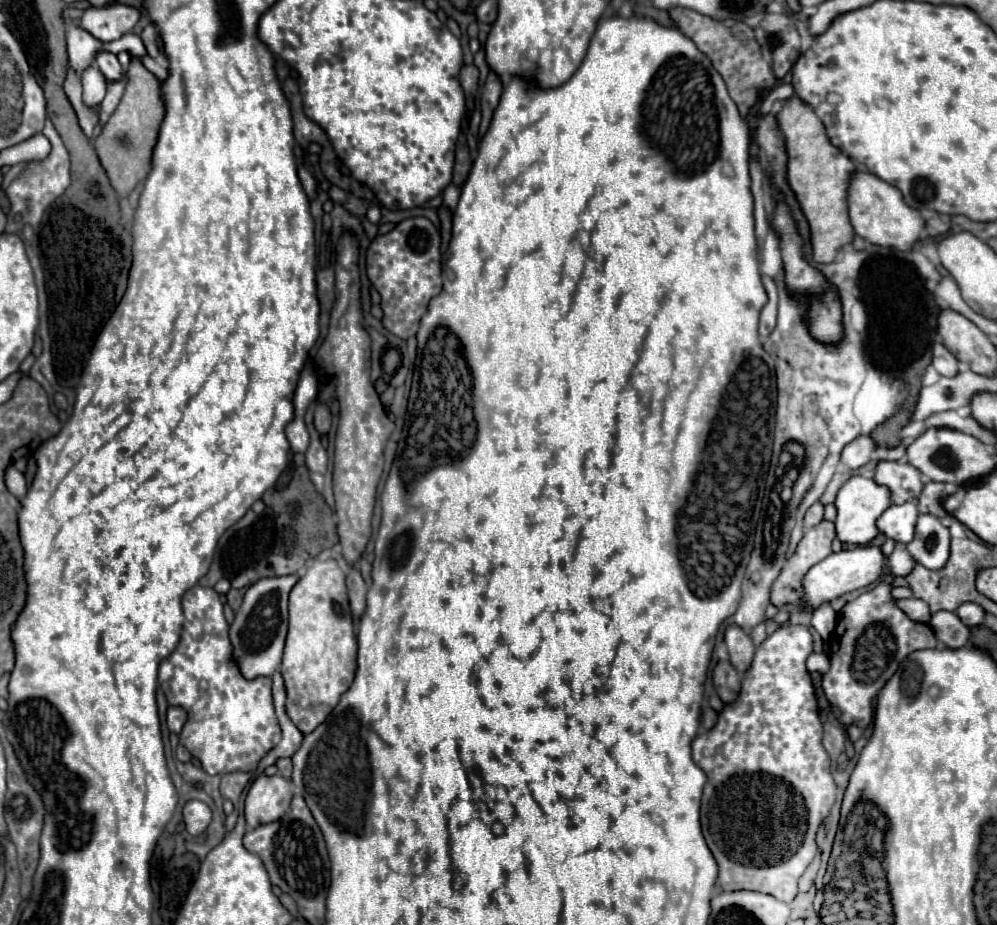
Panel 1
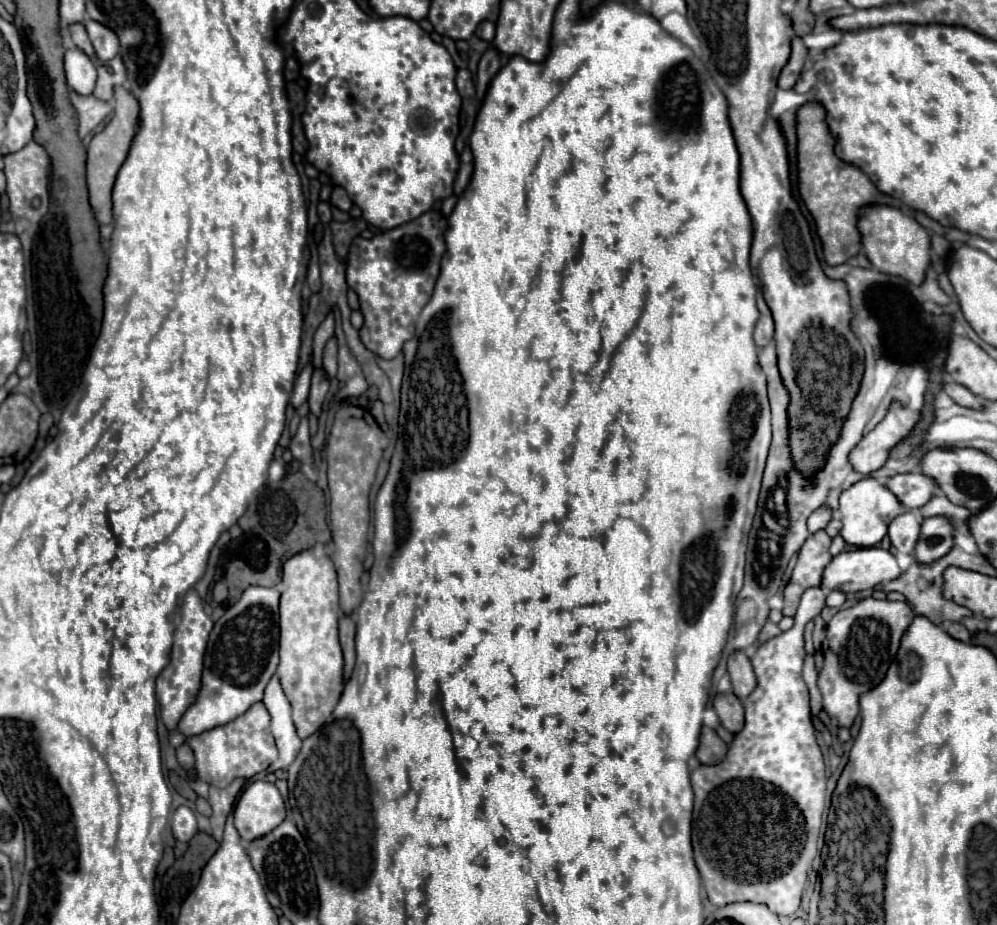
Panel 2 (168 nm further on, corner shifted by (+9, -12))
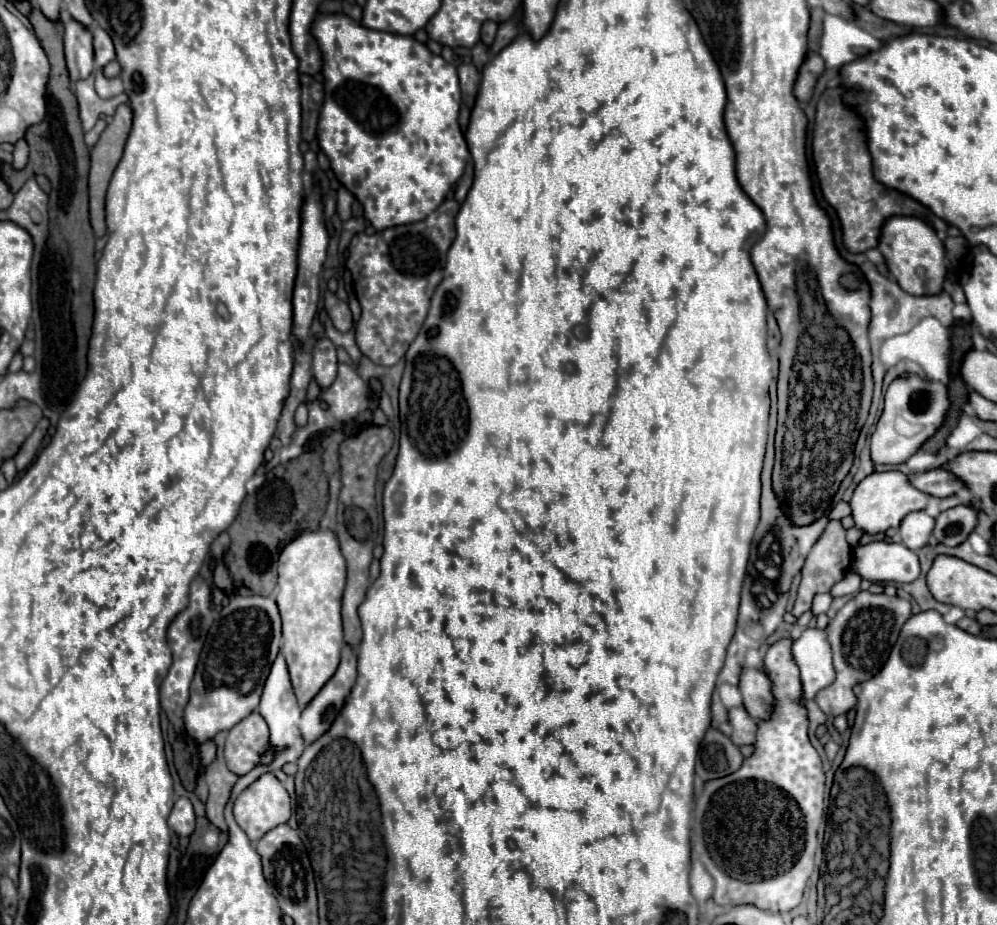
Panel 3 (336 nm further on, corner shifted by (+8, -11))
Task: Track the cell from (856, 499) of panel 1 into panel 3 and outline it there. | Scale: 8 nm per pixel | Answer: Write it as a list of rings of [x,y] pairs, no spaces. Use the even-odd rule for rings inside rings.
[[[897,470],[895,472],[873,472],[865,480],[861,480],[853,492],[851,508],[853,508],[855,526],[863,528],[867,534],[885,532],[887,528],[897,528],[909,512],[923,510],[929,500],[931,500],[931,494],[917,490],[911,484],[907,474],[897,472]]]

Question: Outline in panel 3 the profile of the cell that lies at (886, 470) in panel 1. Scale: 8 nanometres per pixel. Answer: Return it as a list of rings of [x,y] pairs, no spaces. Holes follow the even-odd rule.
[[[935,468],[935,470],[927,470],[927,472],[921,472],[921,474],[915,474],[915,476],[911,476],[911,484],[917,490],[929,492],[931,496],[937,496],[937,498],[953,496],[961,488],[965,488],[963,480],[959,480],[955,474],[951,474],[945,468]]]

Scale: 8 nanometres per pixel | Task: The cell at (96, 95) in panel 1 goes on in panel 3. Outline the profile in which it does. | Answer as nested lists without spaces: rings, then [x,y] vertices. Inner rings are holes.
[[[69,18],[65,22],[65,58],[73,82],[87,78],[93,72],[93,36],[81,22]]]

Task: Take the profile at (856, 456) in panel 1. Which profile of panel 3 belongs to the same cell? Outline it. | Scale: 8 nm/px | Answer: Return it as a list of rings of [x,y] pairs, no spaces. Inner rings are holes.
[[[917,374],[895,378],[885,394],[885,408],[871,436],[871,458],[875,464],[903,464],[925,440],[929,440],[943,424],[949,410],[949,390],[945,382],[925,380]]]

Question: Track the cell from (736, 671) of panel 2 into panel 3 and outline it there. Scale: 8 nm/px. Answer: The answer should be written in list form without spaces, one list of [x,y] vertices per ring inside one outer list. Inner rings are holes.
[[[745,668],[741,672],[739,690],[743,694],[745,710],[755,720],[767,720],[773,712],[773,692],[771,692],[771,680],[765,672]]]

